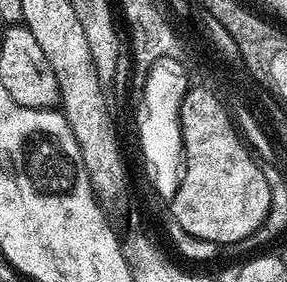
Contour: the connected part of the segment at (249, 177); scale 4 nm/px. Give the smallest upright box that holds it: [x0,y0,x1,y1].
[169,85,270,246]

